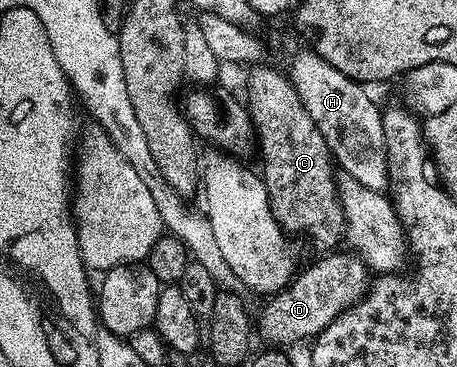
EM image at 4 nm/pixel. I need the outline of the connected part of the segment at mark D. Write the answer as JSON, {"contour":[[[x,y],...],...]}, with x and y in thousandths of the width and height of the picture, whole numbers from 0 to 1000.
{"contour":[[[746,681],[707,695],[665,741],[654,738],[624,787],[606,796],[569,861],[569,905],[604,943],[635,943],[683,926],[744,856],[794,809],[807,787],[810,736],[788,698]]]}

